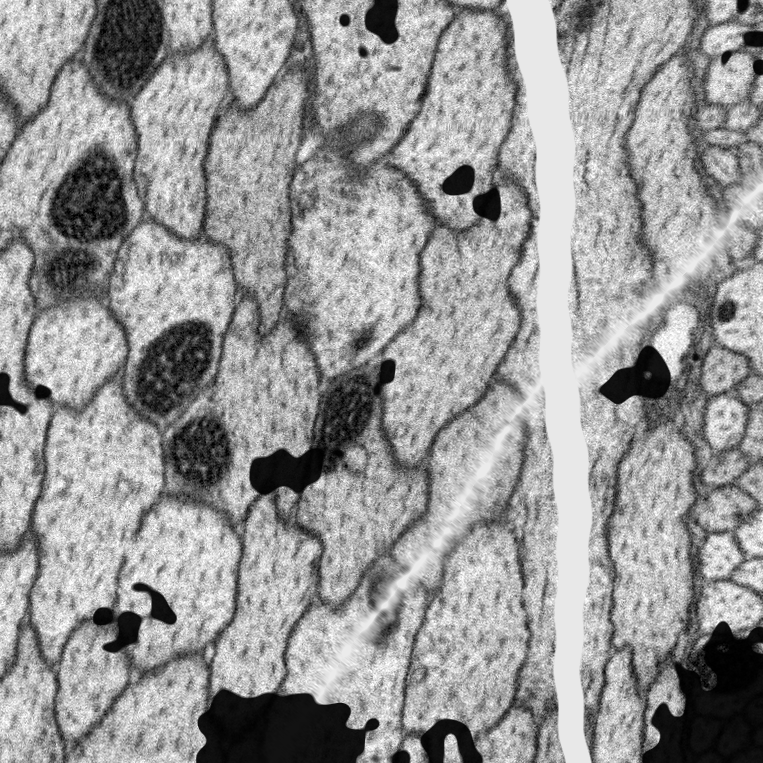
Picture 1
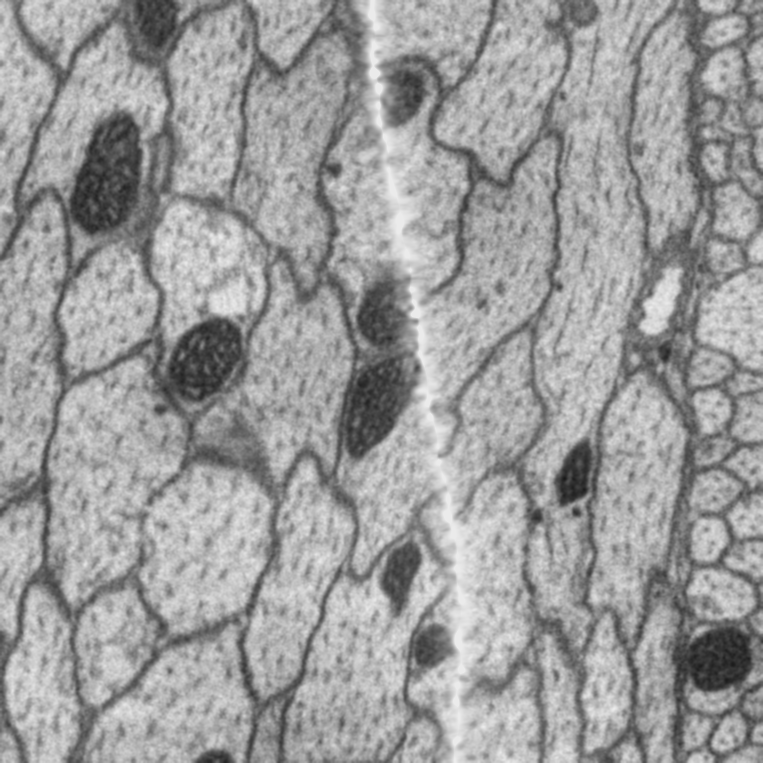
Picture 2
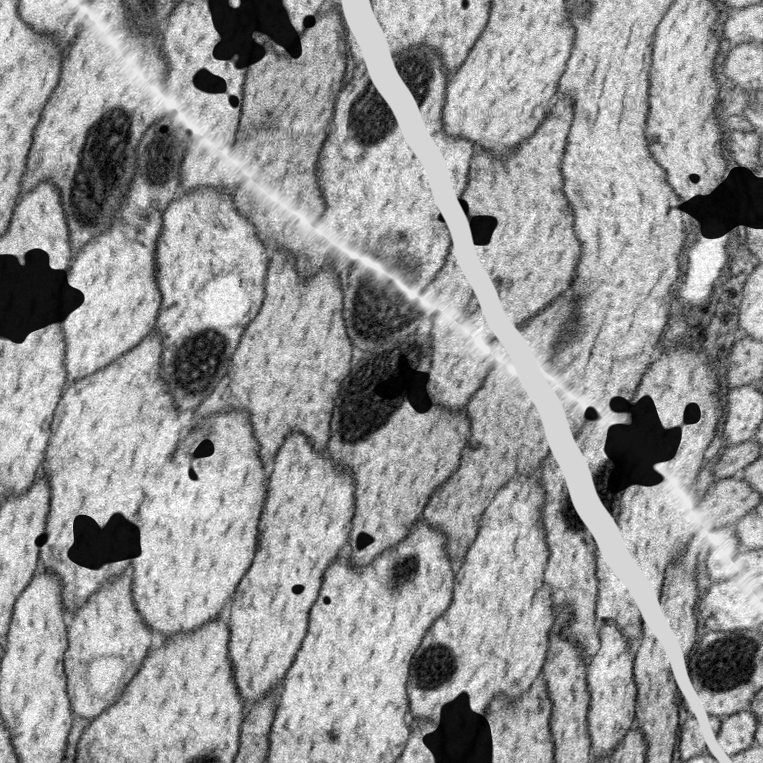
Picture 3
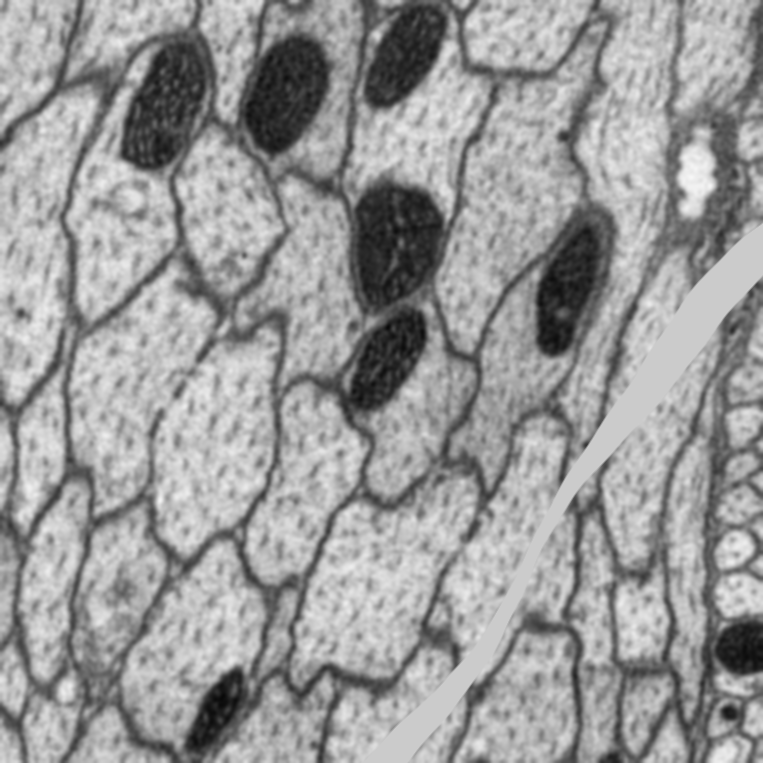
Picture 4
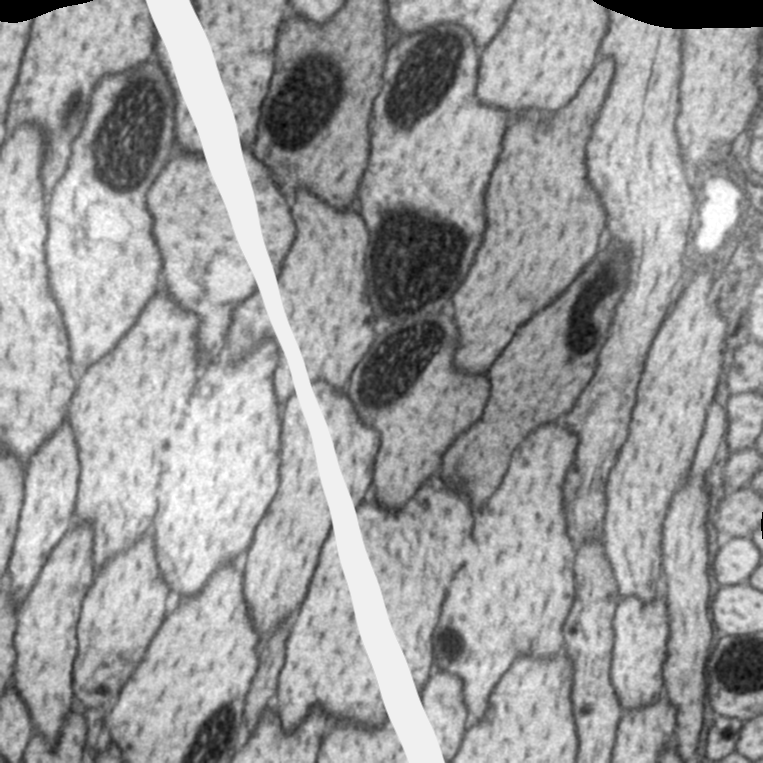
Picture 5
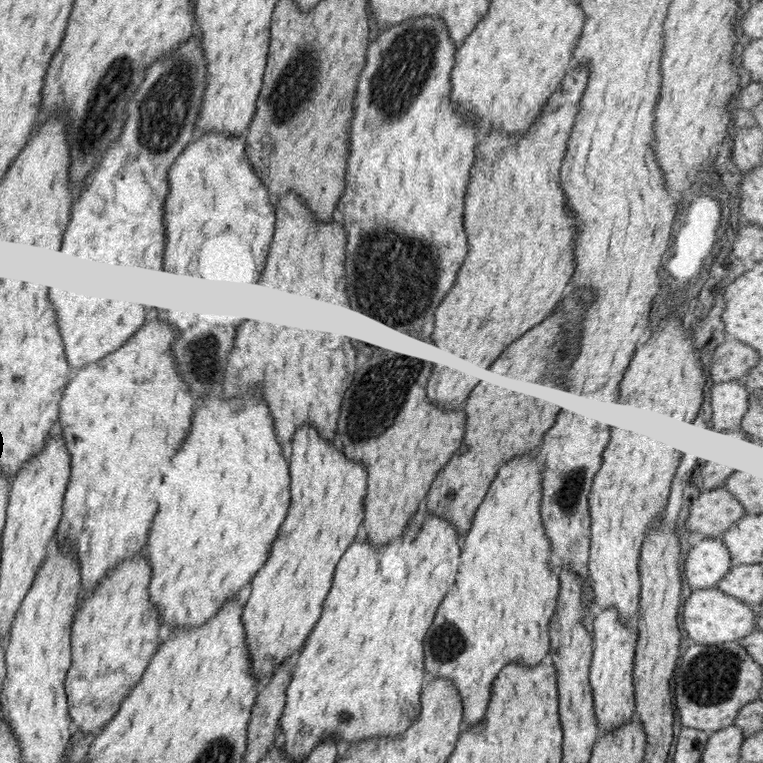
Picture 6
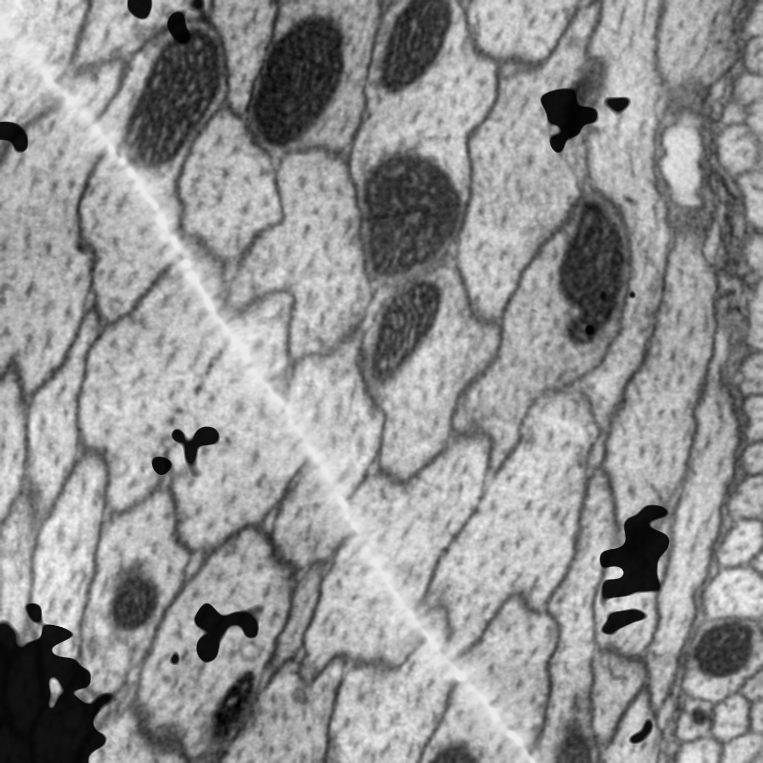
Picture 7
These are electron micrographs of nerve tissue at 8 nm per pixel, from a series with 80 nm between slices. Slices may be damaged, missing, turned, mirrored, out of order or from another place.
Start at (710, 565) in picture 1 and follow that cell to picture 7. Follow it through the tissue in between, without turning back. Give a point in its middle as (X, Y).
(744, 541)

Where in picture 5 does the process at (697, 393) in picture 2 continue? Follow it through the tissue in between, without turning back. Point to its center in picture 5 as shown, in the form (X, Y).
(746, 415)

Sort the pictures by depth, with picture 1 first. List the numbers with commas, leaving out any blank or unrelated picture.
1, 2, 3, 6, 5, 4, 7

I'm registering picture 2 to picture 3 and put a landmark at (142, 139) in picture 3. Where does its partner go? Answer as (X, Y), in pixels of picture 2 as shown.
(145, 132)

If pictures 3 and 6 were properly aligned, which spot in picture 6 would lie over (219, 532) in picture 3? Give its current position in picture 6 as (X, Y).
(239, 532)

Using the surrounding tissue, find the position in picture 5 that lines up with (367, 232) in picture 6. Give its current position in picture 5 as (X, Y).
(383, 234)

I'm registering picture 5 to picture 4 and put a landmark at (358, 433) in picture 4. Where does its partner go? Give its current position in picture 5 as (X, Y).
(372, 419)

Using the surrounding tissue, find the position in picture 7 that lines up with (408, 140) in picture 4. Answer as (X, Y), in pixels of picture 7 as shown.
(416, 133)

